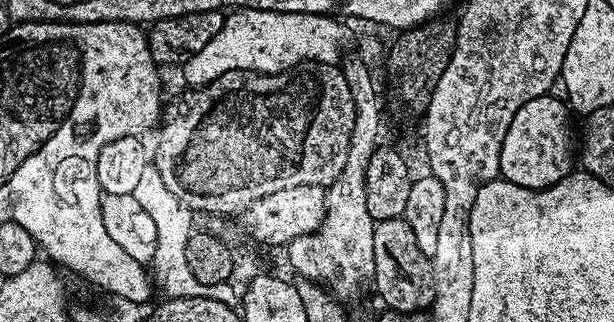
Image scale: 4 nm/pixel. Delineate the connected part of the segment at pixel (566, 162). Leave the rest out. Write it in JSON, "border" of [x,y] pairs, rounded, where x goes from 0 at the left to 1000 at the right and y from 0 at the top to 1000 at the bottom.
{"border":[[[894,289],[870,301],[870,314],[857,314],[857,326],[837,351],[837,376],[831,376],[814,463],[814,543],[824,562],[881,593],[933,540],[933,360],[923,317],[917,304],[904,307],[902,298],[904,292]]]}

